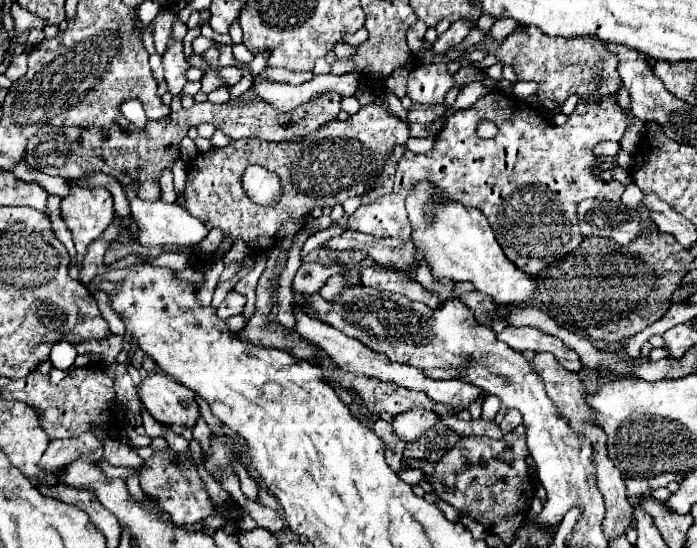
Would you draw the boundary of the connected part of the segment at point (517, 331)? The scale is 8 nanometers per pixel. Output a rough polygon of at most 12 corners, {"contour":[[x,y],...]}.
{"contour":[[509,325],[499,341],[511,349],[547,351],[569,371],[585,371],[577,351],[535,327]]}

